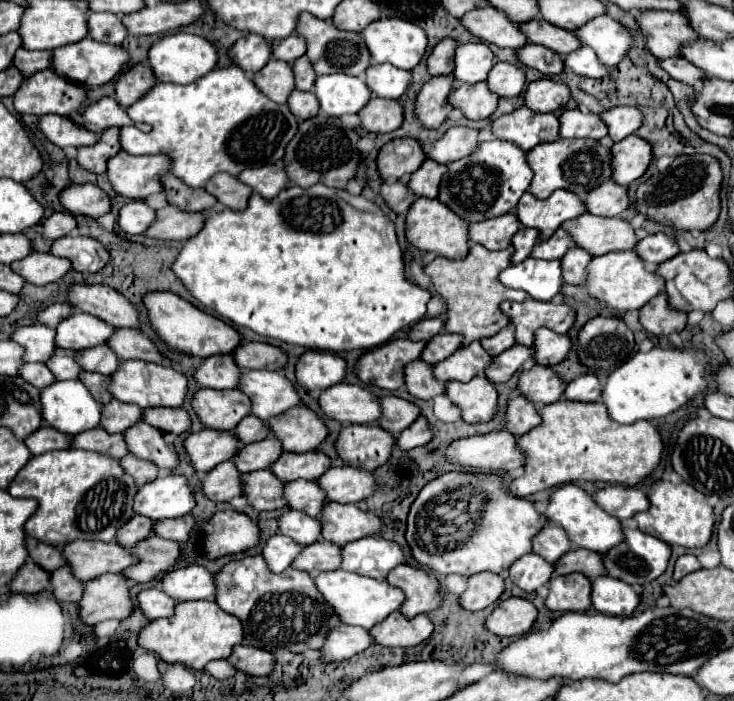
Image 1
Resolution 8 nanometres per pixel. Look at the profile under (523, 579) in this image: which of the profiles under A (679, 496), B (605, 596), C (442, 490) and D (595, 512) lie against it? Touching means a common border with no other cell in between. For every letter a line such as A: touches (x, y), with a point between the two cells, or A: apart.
A: apart
B: apart
C: touches (516, 560)
D: apart

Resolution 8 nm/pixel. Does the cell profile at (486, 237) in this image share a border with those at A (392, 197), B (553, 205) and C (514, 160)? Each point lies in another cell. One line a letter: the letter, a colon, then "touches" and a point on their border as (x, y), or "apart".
A: apart
B: touches (518, 218)
C: touches (492, 217)

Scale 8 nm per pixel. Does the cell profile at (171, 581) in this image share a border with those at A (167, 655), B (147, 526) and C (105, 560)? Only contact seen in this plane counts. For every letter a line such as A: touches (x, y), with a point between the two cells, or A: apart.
A: touches (197, 600)
B: apart
C: apart

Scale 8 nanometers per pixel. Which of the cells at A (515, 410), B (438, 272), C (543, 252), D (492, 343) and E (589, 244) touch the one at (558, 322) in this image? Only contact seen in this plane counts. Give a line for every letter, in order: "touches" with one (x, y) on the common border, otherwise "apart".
A: apart
B: touches (512, 300)
C: apart
D: touches (515, 331)
E: apart

